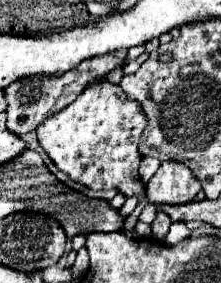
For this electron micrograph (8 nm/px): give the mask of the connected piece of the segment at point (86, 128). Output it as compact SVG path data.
M106 80L90 84L72 104L60 110L38 126L38 142L52 158L58 170L70 176L70 180L90 190L116 188L124 196L136 196L144 206L146 184L138 176L138 164L142 160L138 152L138 140L146 128L146 114L138 102L128 100L120 86Z

